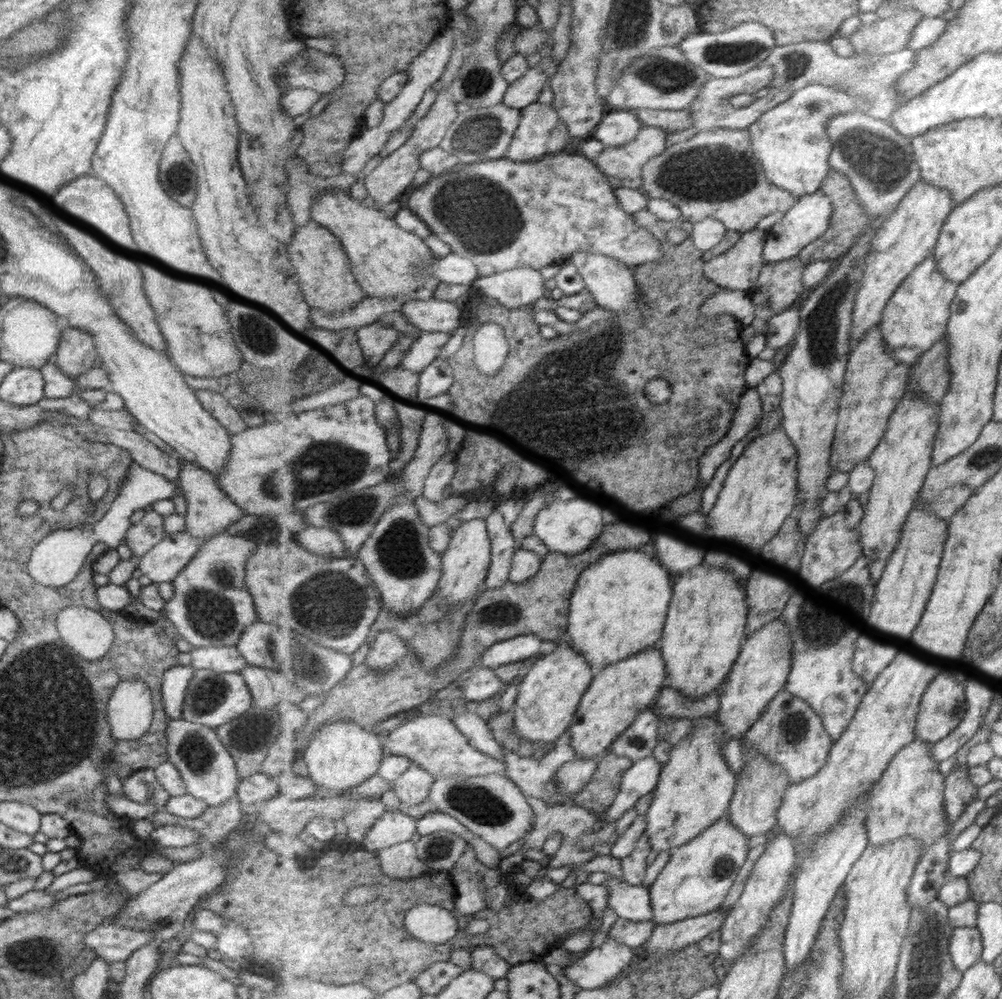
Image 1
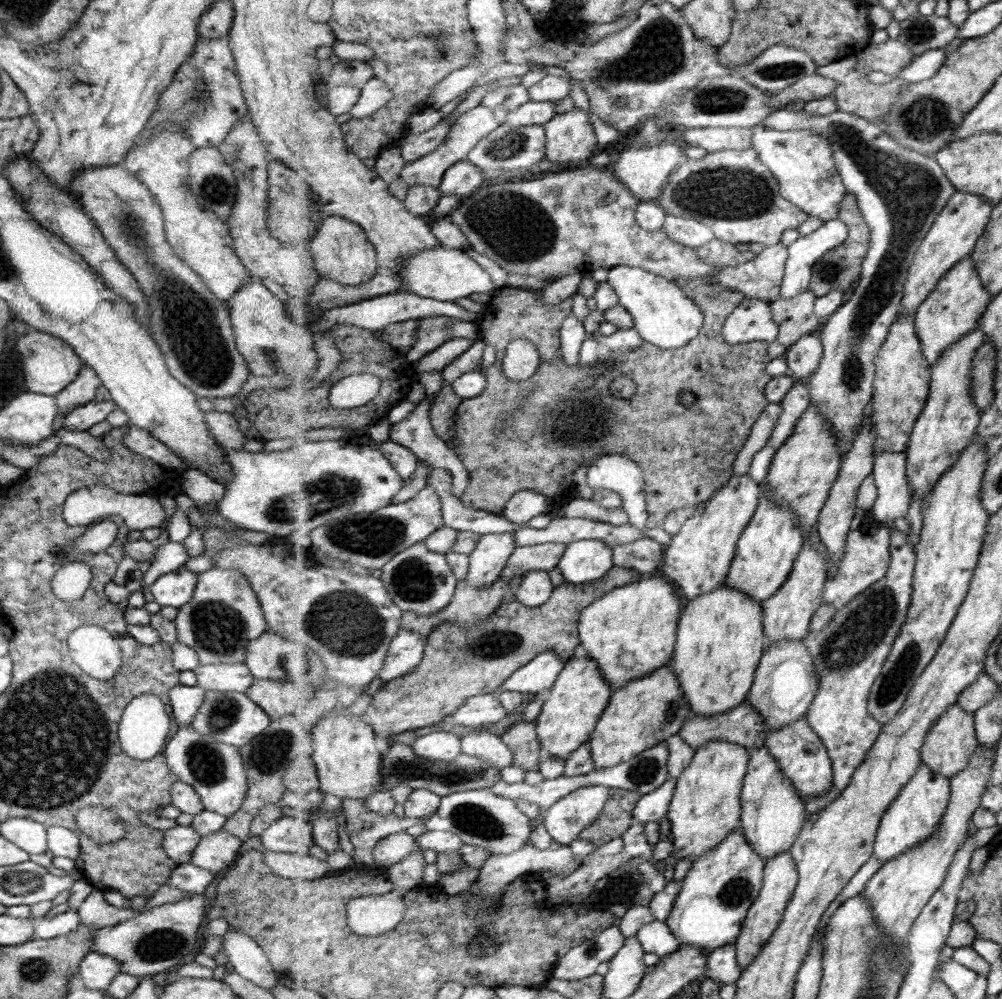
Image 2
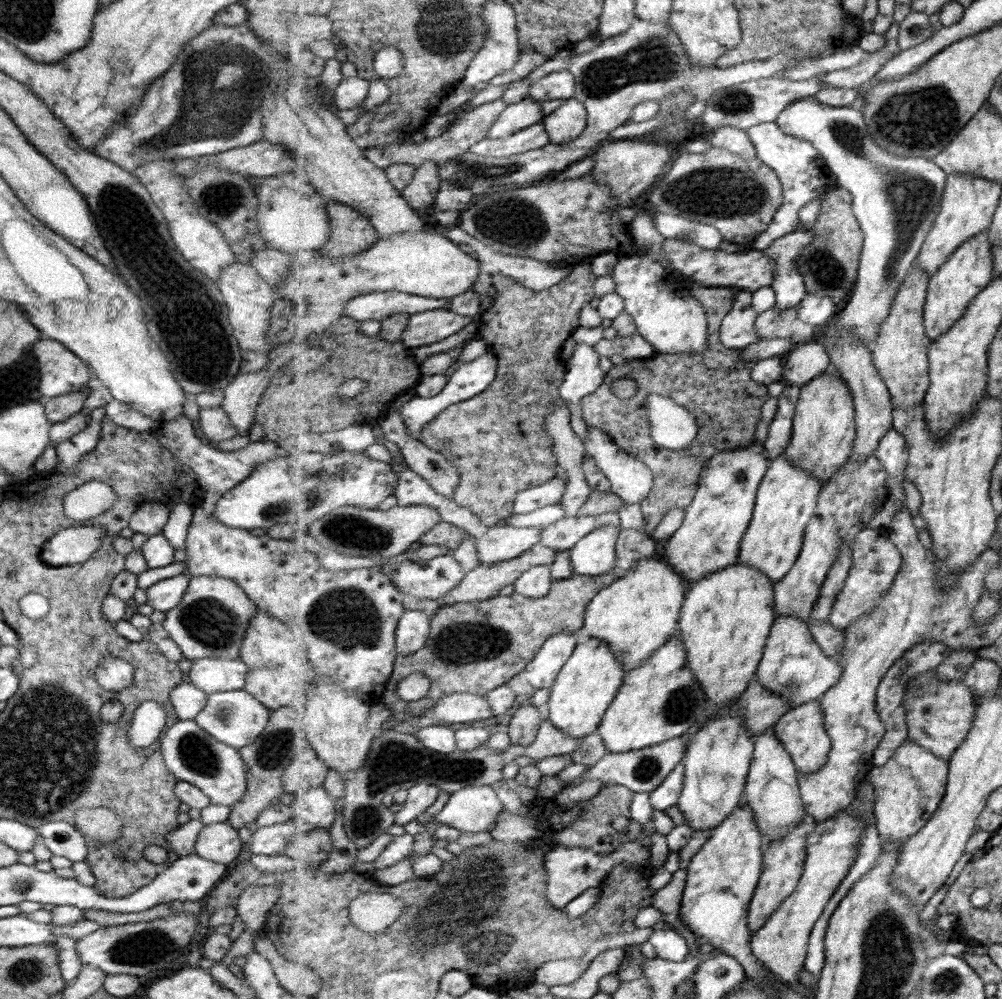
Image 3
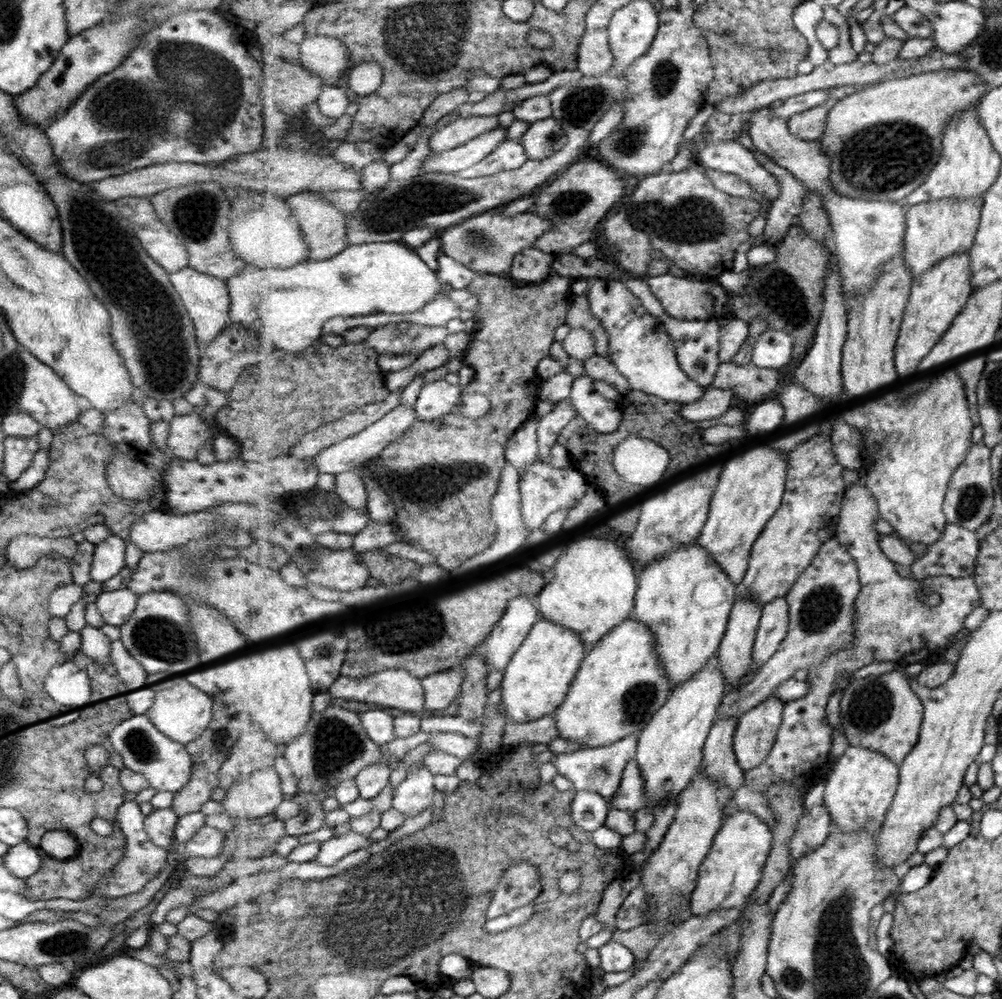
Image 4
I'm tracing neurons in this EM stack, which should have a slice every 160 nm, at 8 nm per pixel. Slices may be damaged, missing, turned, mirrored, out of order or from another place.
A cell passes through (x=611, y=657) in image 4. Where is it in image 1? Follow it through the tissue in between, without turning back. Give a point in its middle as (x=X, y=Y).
(x=619, y=694)

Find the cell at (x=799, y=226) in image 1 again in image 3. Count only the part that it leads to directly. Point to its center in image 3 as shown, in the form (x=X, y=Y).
(x=791, y=288)

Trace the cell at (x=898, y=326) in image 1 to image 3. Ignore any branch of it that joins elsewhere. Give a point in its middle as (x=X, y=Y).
(x=950, y=293)

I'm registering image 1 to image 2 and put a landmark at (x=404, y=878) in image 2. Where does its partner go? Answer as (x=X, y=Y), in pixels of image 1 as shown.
(x=394, y=854)

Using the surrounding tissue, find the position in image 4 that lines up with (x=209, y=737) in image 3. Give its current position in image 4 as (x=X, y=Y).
(x=156, y=732)

